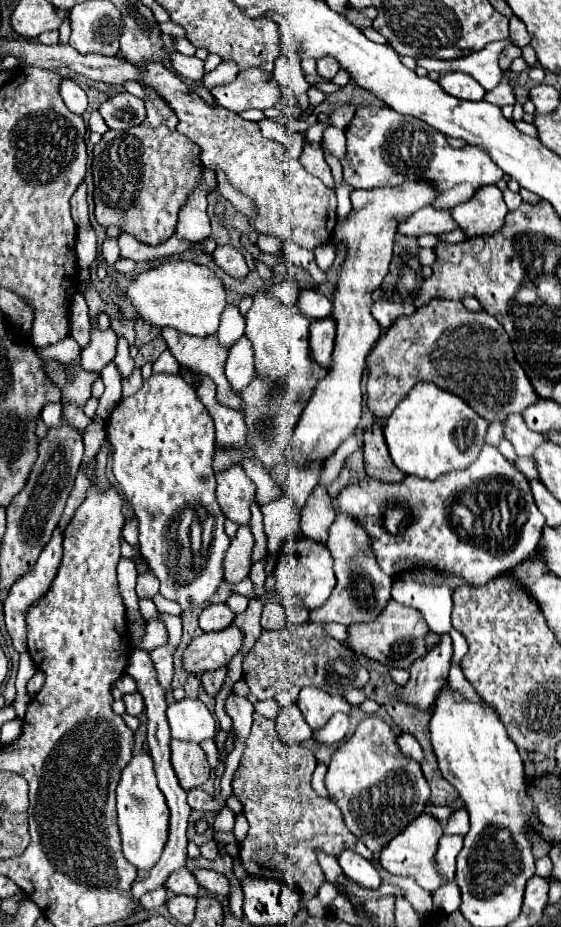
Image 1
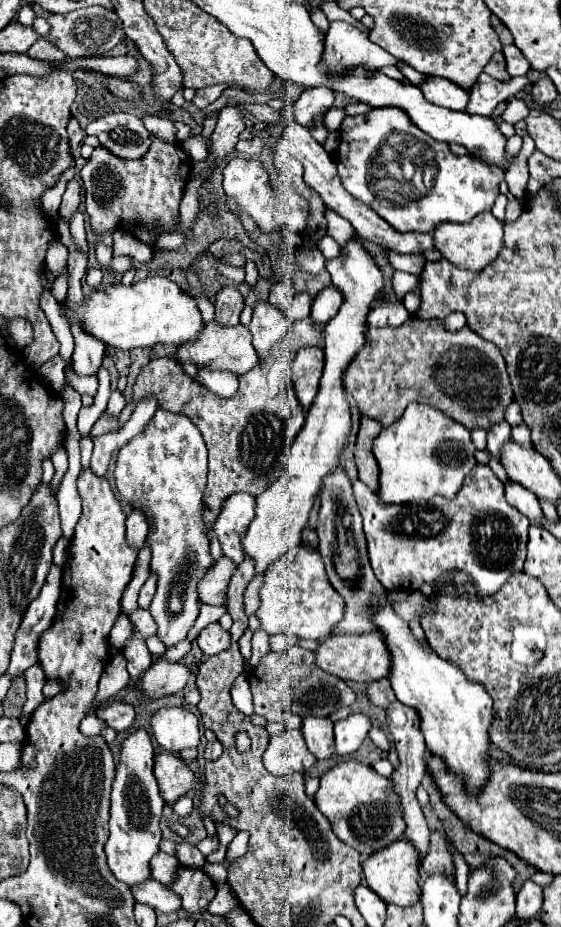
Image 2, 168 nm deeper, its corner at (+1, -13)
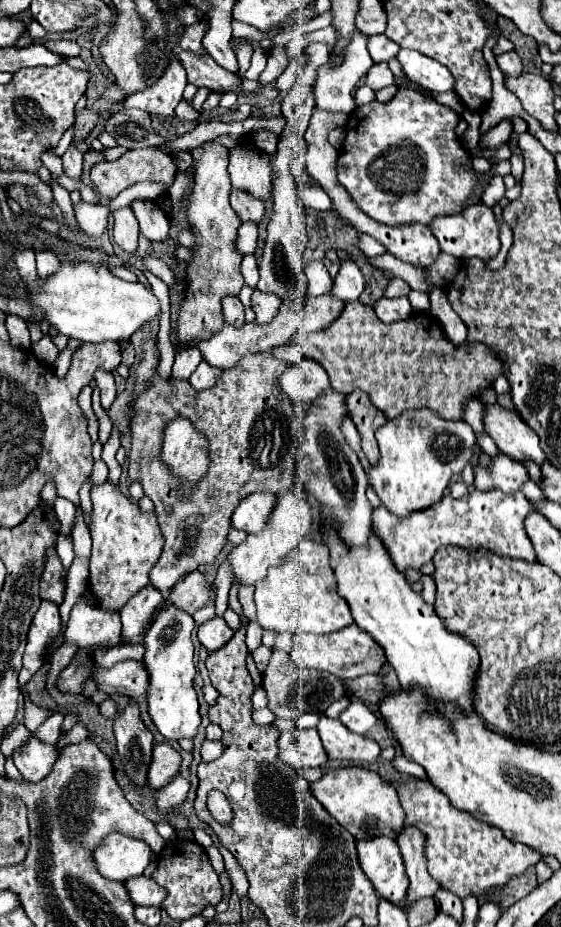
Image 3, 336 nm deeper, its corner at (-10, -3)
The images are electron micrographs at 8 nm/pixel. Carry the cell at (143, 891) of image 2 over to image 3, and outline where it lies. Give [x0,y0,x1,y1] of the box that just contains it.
[124,876,164,906]

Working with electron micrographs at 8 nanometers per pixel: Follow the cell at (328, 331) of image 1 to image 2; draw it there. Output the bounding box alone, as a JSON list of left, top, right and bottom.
[291,346,323,410]

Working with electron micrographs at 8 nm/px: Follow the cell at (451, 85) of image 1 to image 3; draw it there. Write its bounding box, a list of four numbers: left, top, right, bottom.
[396,50,454,92]

